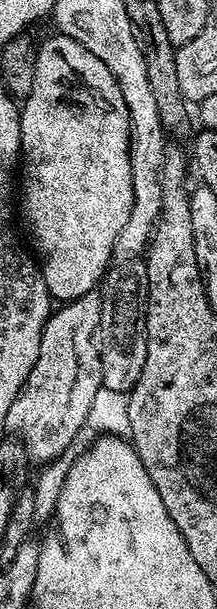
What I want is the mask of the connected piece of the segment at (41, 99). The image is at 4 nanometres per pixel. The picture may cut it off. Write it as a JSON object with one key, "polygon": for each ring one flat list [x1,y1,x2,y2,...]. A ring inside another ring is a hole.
{"polygon":[[54,33,51,39,46,39,42,43,42,48,37,48,34,57,34,76,32,77,32,89,27,93,22,107,22,120,17,120,16,126,19,141,21,143,20,159,26,162,26,176,22,179,22,215,26,218,26,223,30,226,30,235,38,242,37,254,40,256,40,266,42,275,46,279,46,284,50,290,50,298,54,301,69,301,79,299,81,295,86,295,89,291,95,290,96,284,108,269,111,262,110,254,116,251,118,234,124,229,124,225,130,220,130,210,134,200,134,190,132,181,128,174,128,152,130,149,130,116,126,113,124,97,118,88,118,82,112,77,108,65,100,61,84,45,80,45,67,35]]}

